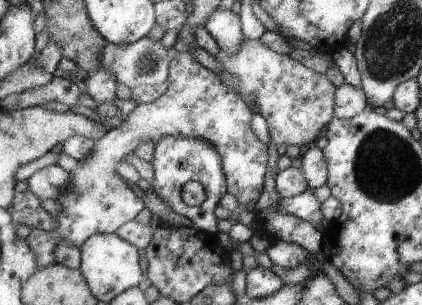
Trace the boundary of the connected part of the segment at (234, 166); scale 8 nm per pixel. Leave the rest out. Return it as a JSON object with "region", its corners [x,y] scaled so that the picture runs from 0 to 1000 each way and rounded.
{"region":[[[434,69],[410,154],[422,167],[403,210],[398,295],[363,334],[325,344],[280,416],[227,462],[218,508],[168,564],[171,600],[156,636],[135,656],[147,675],[147,692],[130,711],[137,744],[128,757],[76,748],[64,774],[90,839],[92,882],[135,862],[130,810],[145,784],[164,784],[192,810],[223,767],[275,764],[344,682],[344,662],[275,561],[284,525],[315,498],[332,462],[355,459],[367,479],[389,446],[498,462],[526,505],[540,630],[555,636],[581,679],[614,656],[628,616],[637,492],[633,469],[607,443],[597,416],[600,361],[552,285],[533,275],[517,243],[462,190],[460,170],[472,154],[448,75]]]}

